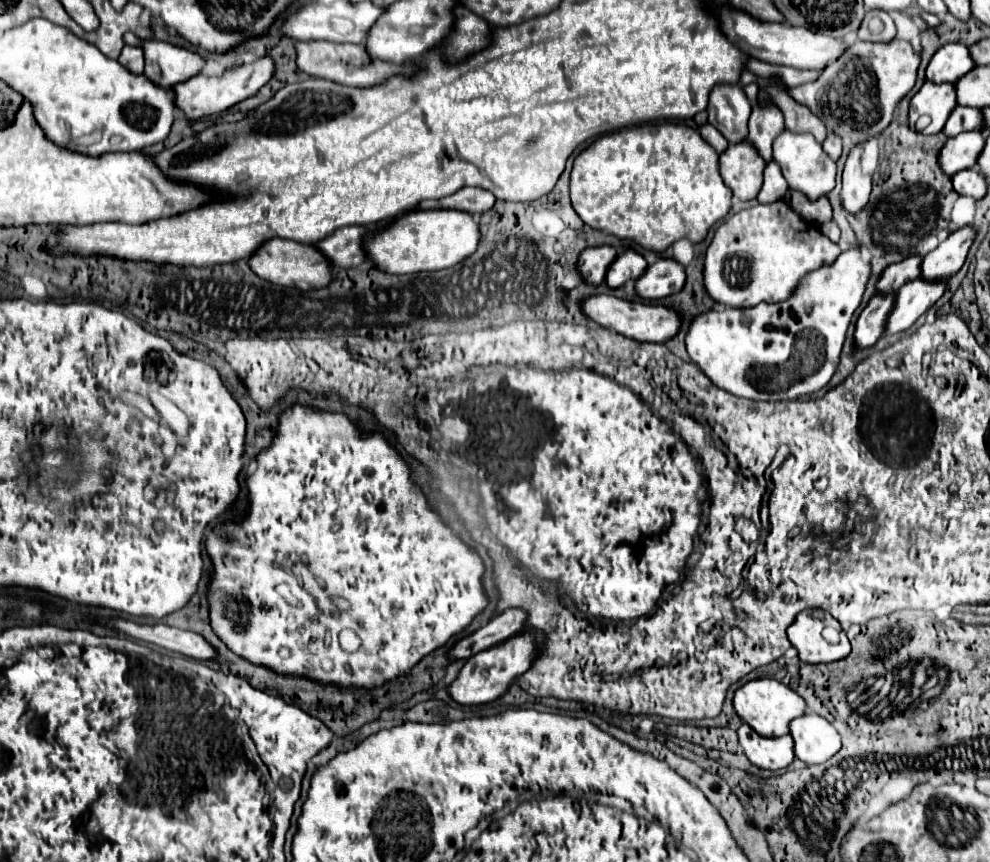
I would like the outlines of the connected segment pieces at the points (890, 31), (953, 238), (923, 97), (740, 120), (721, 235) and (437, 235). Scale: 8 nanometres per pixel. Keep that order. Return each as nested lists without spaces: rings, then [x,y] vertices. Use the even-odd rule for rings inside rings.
[[[868,10],[862,26],[858,28],[858,38],[866,42],[890,42],[896,36],[896,26],[890,14],[882,10]]]
[[[970,226],[952,232],[944,242],[938,244],[938,248],[934,248],[922,258],[920,278],[936,282],[954,276],[962,268],[972,240],[974,240],[974,228]]]
[[[924,82],[924,86],[910,100],[910,128],[914,130],[920,116],[930,116],[932,122],[922,130],[924,134],[936,134],[942,130],[946,118],[956,106],[954,84]]]
[[[716,84],[708,100],[708,122],[730,142],[748,138],[746,122],[750,116],[750,102],[738,84]]]
[[[786,200],[756,204],[748,210],[740,210],[738,214],[734,214],[718,226],[714,240],[706,252],[704,284],[714,302],[730,304],[734,308],[748,308],[762,300],[782,302],[794,294],[794,290],[806,274],[818,270],[820,266],[830,266],[830,262],[834,262],[840,254],[840,246],[834,244],[828,236],[824,236],[816,224],[808,224]]]
[[[414,210],[394,220],[388,228],[366,236],[366,252],[372,264],[390,274],[414,274],[450,268],[478,248],[480,224],[462,210]]]

